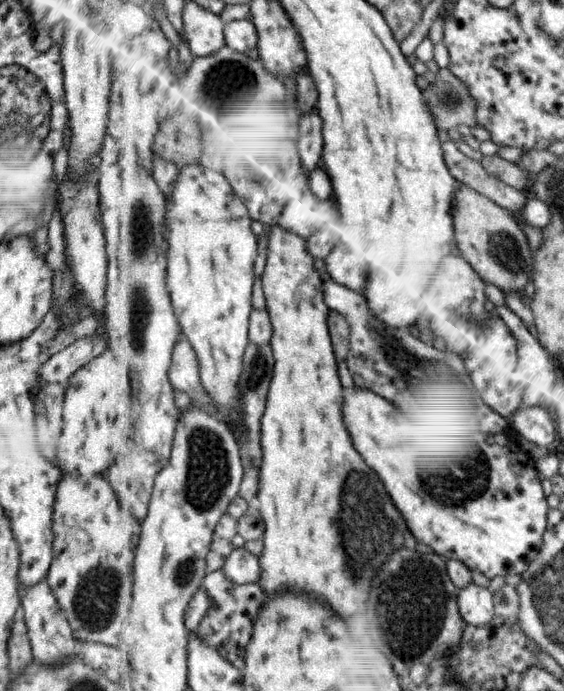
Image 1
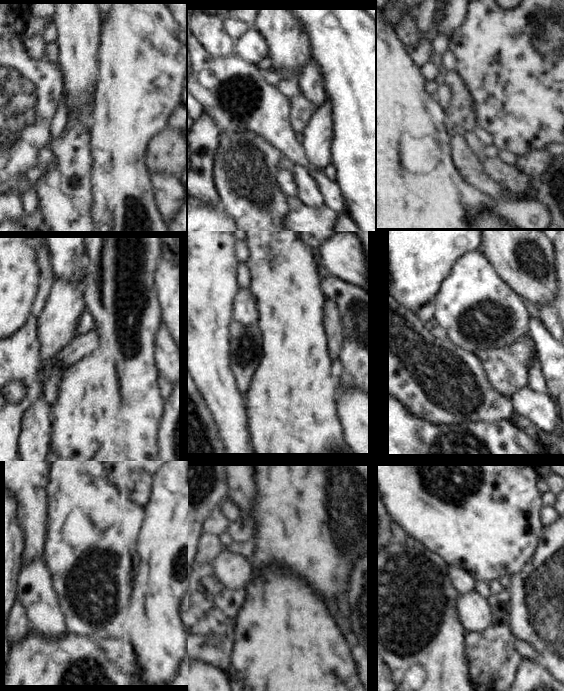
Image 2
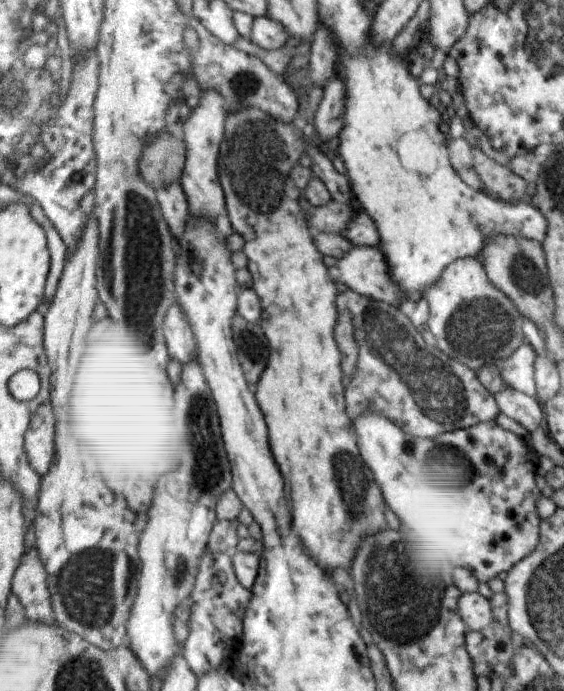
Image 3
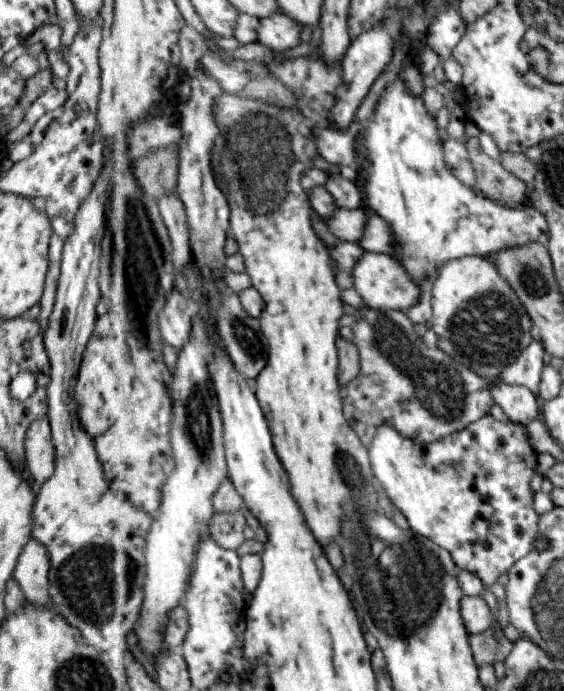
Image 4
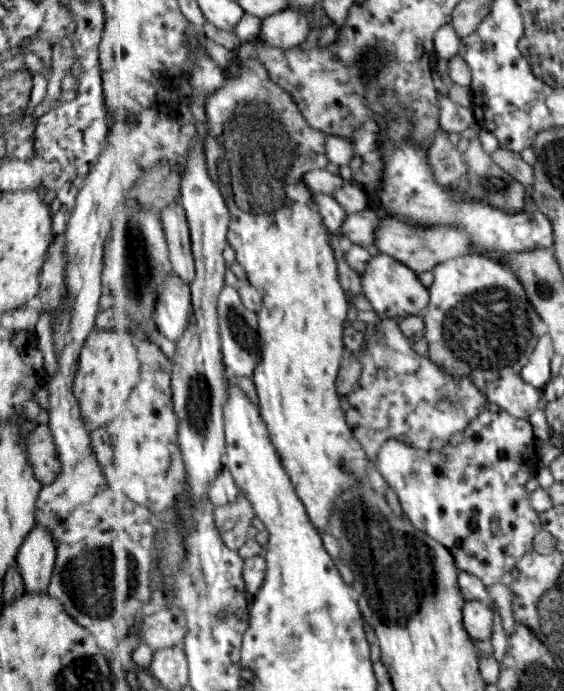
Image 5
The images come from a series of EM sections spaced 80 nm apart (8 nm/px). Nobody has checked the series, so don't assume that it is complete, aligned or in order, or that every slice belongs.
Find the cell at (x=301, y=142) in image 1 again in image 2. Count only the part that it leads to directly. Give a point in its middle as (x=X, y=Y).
(x=318, y=137)

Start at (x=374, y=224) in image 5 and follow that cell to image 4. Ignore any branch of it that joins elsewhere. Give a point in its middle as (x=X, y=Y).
(x=348, y=226)

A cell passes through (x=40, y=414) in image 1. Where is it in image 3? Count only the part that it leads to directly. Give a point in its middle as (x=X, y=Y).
(x=39, y=445)

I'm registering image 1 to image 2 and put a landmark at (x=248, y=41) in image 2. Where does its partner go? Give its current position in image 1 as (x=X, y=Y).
(x=244, y=28)

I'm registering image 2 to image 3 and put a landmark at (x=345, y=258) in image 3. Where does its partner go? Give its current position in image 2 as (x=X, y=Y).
(x=336, y=249)

